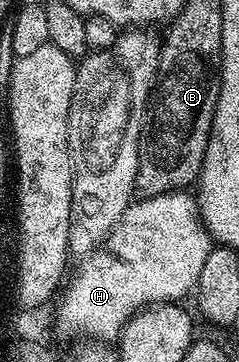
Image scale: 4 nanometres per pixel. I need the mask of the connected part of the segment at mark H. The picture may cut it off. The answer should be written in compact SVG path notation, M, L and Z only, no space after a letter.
M190 192L161 194L151 198L142 196L131 201L129 208L123 212L122 219L114 225L101 247L93 254L85 255L79 261L82 263L79 264L78 271L74 275L71 273L61 287L62 299L58 302L58 311L53 311L53 325L63 326L70 334L91 334L91 339L110 344L121 335L122 329L139 310L155 304L174 304L182 300L189 290L191 293L198 285L204 260L208 260L212 239L198 215L195 195L186 193Z

